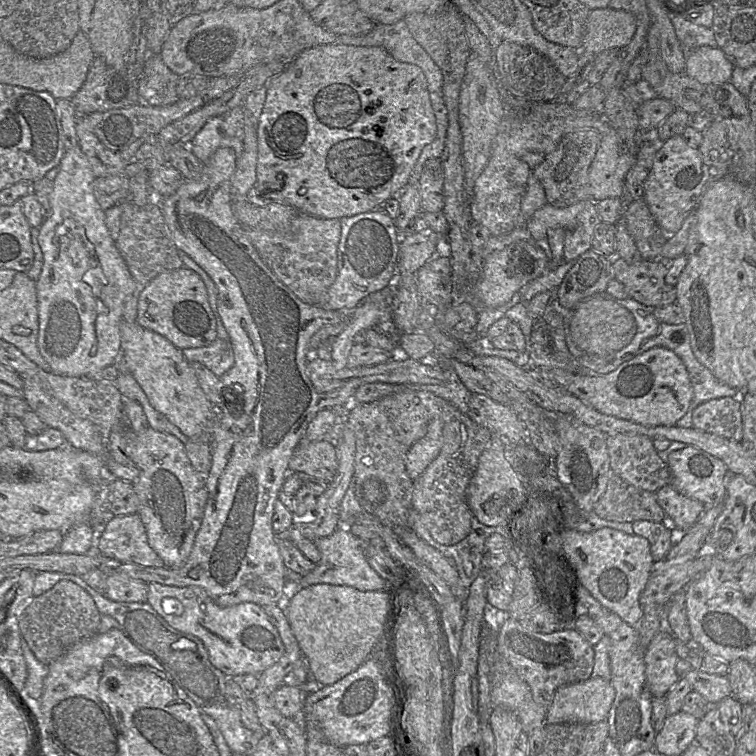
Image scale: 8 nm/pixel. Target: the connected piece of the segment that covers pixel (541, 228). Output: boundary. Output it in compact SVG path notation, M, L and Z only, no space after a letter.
M581 200L563 208L545 204L542 208L535 211L525 224L531 234L531 239L535 242L546 239L550 229L573 229L577 216L584 209L586 203L587 200Z

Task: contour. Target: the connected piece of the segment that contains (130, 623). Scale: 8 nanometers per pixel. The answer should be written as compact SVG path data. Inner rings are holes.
M40 572L34 583L33 595L35 597L42 595L61 580L70 580L85 589L93 598L100 614L114 618L119 624L119 629L133 644L142 652L154 657L199 707L225 703L225 683L228 677L211 664L207 649L199 638L171 627L148 602L112 601L96 592L77 575Z

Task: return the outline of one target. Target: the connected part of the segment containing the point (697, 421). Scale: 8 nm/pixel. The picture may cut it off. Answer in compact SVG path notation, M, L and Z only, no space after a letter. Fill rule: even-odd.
M739 397L705 401L692 414L692 428L734 441L742 441L743 424Z

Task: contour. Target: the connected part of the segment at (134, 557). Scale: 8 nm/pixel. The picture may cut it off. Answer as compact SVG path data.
M138 513L110 518L100 536L99 551L111 562L165 567L162 558L150 546Z

